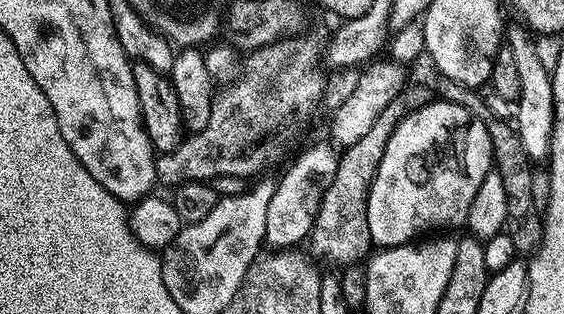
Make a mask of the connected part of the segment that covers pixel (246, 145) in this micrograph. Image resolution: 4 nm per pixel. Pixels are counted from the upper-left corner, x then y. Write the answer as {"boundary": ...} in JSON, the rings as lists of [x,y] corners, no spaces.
{"boundary":[[[282,39],[274,45],[265,45],[261,49],[252,50],[244,60],[243,70],[236,81],[222,94],[216,96],[210,107],[210,119],[202,129],[186,136],[179,147],[170,153],[162,153],[157,157],[157,180],[163,186],[176,187],[185,185],[188,181],[211,182],[219,175],[235,175],[252,178],[261,164],[265,161],[265,152],[269,145],[273,145],[288,129],[296,127],[300,121],[305,121],[313,113],[313,108],[322,100],[326,78],[321,77],[317,70],[319,53],[312,49],[302,39]]]}

